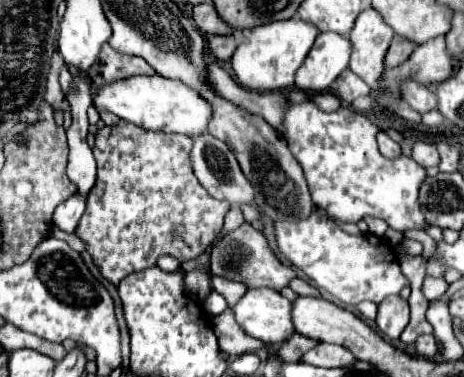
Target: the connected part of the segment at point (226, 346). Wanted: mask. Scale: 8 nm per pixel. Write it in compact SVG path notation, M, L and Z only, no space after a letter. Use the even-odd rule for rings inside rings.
M225 309L221 315L213 317L213 331L217 335L219 347L229 357L239 357L249 351L257 351L263 343L259 339L247 337L239 325L235 325L231 309Z

